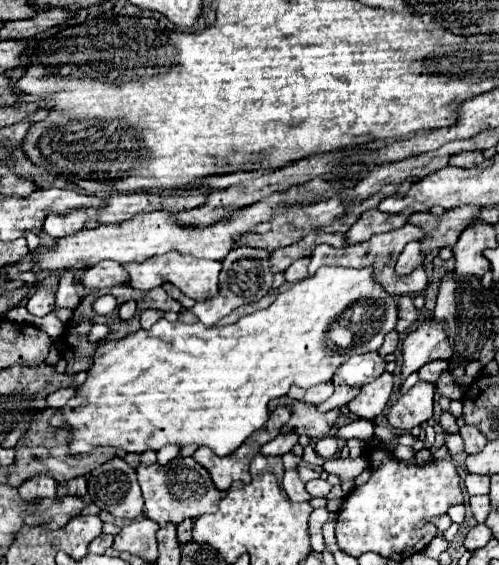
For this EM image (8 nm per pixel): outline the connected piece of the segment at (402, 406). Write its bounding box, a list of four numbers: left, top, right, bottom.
[386,381,434,431]

